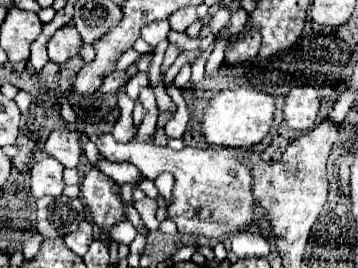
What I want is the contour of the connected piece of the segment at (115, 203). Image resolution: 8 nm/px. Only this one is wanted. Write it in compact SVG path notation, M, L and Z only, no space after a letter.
M90 169L84 175L80 193L90 209L92 223L100 229L106 241L114 243L114 239L110 237L110 229L120 221L126 221L124 201L120 197L120 185L112 181L108 175L104 175L102 171Z

